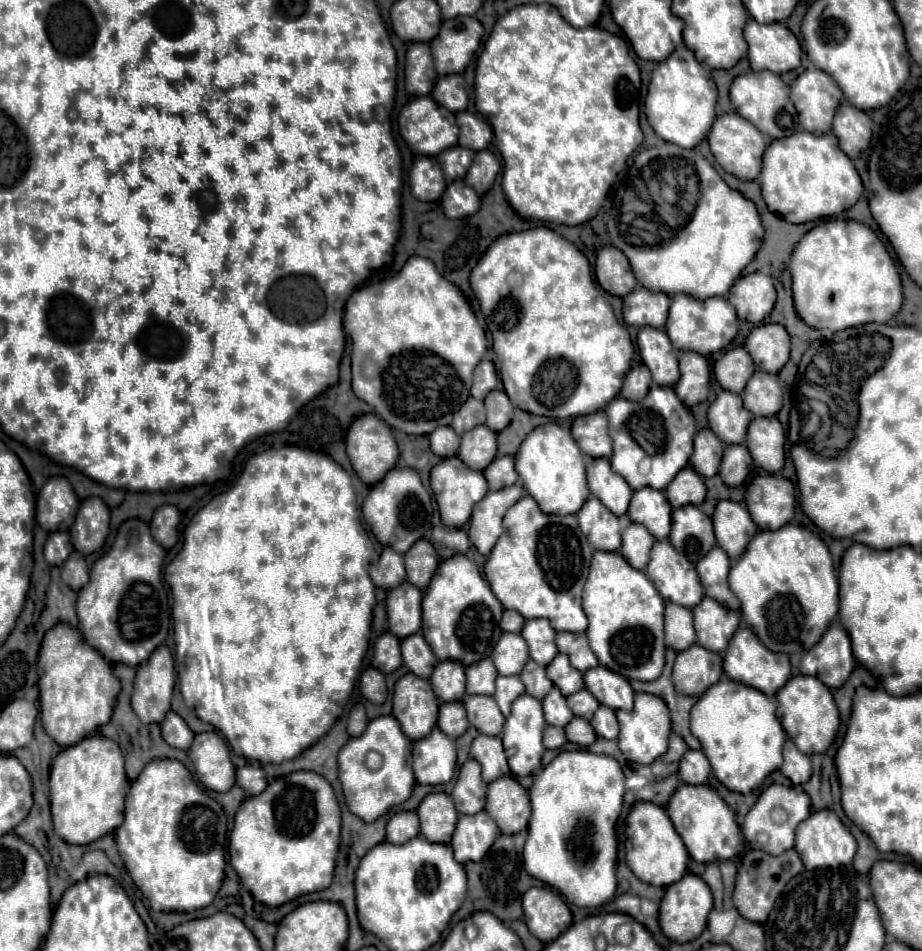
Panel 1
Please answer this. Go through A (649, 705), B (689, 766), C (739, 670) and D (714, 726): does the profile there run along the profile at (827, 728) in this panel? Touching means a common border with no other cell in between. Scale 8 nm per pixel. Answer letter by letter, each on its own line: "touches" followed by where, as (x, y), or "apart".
A: apart
B: apart
C: touches (782, 686)
D: touches (778, 718)

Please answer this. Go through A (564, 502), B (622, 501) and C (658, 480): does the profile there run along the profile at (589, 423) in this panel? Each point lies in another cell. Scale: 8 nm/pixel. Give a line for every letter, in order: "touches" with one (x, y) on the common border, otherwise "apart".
A: touches (575, 441)
B: touches (597, 457)
C: touches (608, 432)

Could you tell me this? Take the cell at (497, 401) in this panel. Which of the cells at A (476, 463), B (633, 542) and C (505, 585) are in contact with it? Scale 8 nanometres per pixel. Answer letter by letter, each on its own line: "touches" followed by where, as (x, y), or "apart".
A: touches (490, 428)
B: apart
C: apart

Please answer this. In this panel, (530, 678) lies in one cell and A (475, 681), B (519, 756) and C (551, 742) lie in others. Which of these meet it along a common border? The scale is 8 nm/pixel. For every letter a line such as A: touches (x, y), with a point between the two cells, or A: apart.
A: apart
B: touches (532, 696)
C: apart

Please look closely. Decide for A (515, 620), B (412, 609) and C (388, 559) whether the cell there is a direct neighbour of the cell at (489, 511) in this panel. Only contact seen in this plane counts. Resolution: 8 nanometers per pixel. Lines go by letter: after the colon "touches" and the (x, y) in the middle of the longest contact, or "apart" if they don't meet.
A: apart
B: apart
C: apart

